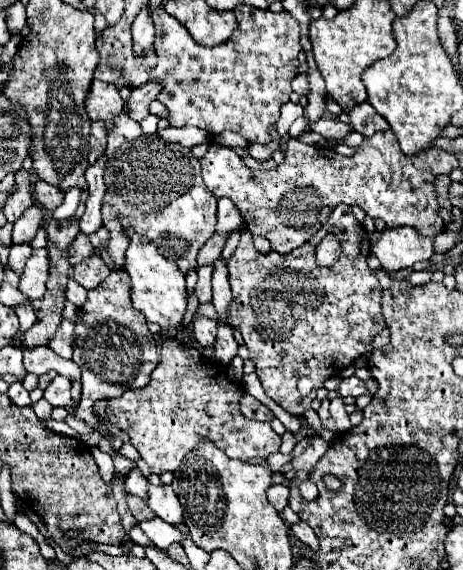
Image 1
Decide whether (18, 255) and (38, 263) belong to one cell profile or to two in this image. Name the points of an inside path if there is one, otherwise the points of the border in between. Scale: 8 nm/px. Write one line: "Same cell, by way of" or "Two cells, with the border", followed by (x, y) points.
Two cells, with the border (19, 278), (22, 276), (27, 260), (31, 257), (31, 254), (33, 254), (34, 250)

